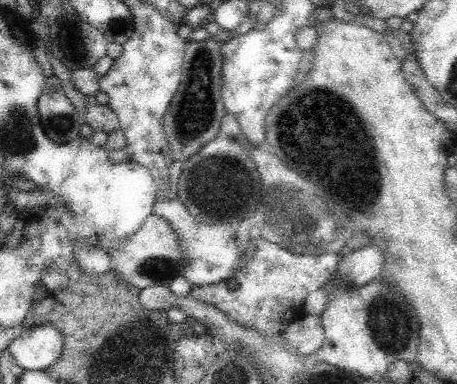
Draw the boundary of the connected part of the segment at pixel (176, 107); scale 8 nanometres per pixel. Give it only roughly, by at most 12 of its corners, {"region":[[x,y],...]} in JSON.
{"region":[[189,40],[163,118],[174,161],[219,137],[222,41]]}

